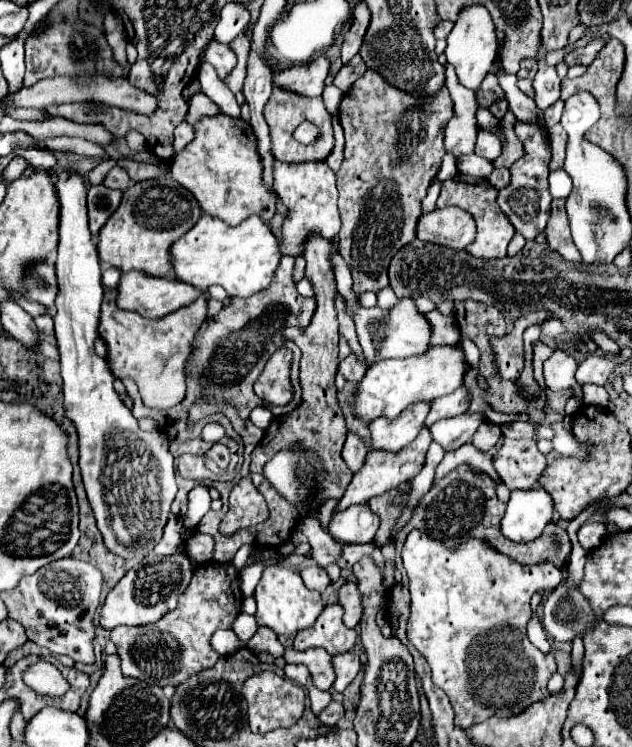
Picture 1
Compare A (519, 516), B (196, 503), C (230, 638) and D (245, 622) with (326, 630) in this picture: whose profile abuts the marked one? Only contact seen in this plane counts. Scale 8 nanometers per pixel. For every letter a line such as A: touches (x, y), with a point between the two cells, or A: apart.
A: apart
B: apart
C: apart
D: apart

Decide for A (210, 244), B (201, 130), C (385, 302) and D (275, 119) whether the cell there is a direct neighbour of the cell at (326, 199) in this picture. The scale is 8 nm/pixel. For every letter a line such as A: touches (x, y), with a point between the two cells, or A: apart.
A: touches (278, 248)
B: touches (278, 198)
C: apart
D: touches (299, 162)

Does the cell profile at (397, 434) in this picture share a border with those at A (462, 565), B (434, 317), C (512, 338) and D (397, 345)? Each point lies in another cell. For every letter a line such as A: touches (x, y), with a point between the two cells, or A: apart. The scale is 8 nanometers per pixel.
A: apart
B: apart
C: apart
D: apart

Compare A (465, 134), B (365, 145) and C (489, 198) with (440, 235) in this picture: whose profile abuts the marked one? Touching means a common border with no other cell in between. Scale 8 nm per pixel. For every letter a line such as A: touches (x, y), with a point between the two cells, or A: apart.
A: apart
B: touches (416, 225)
C: touches (469, 213)

